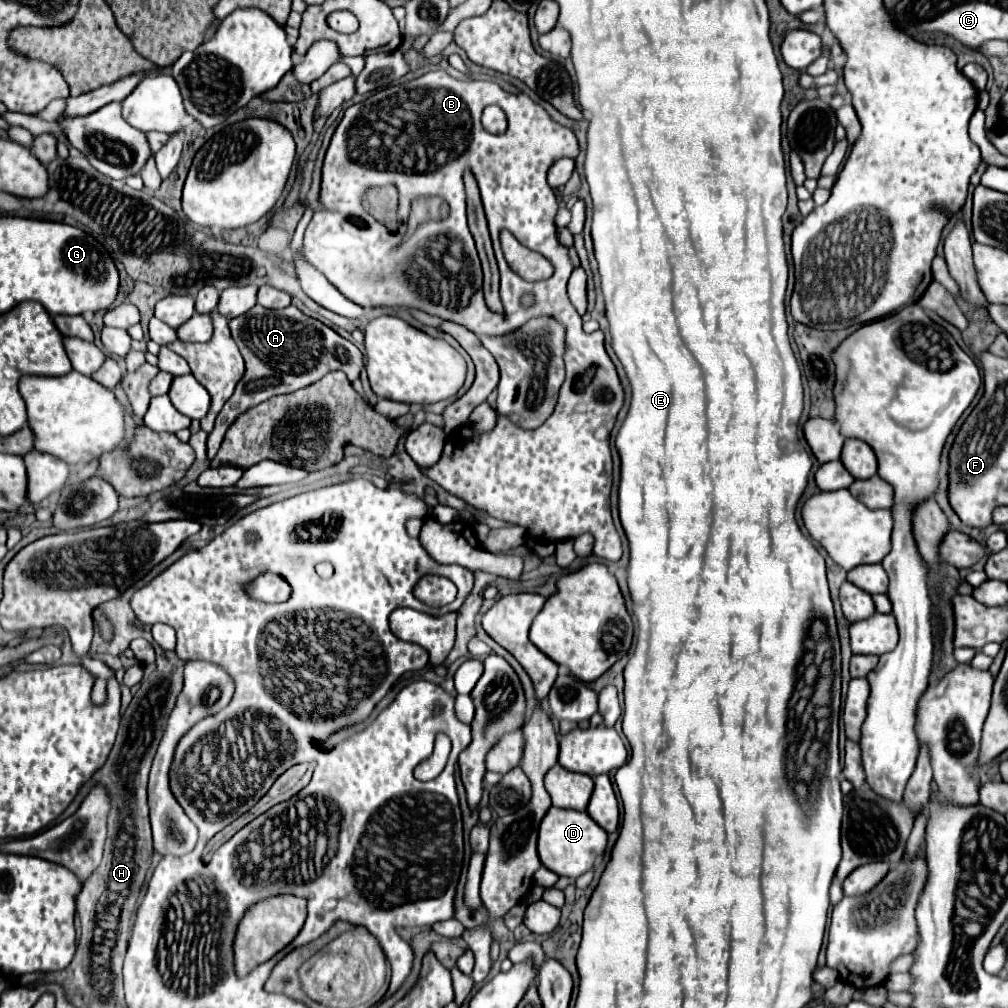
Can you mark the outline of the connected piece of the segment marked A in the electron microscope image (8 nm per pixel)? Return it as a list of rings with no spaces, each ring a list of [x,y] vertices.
[[[257,304],[247,314],[233,318],[229,322],[229,328],[245,360],[245,374],[239,380],[233,396],[225,402],[223,410],[217,416],[215,428],[209,434],[207,454],[211,460],[215,458],[227,428],[249,408],[265,402],[271,396],[289,394],[311,386],[333,370],[345,372],[347,378],[353,382],[355,378],[359,378],[359,372],[363,368],[363,354],[353,342],[345,340],[323,322],[305,316],[297,306],[287,306],[283,310],[267,310]]]

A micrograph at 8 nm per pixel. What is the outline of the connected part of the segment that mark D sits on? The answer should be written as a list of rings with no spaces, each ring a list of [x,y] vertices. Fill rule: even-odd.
[[[551,806],[545,814],[539,828],[539,858],[545,868],[559,876],[577,878],[589,872],[595,864],[595,858],[601,856],[607,848],[607,832],[595,824],[595,820],[587,812],[577,810],[561,810]]]

